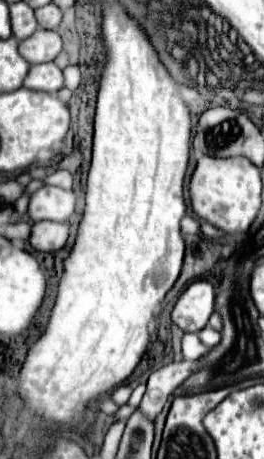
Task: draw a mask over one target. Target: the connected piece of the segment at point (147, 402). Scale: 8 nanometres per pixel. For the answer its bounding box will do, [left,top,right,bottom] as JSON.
[137,363,201,423]

